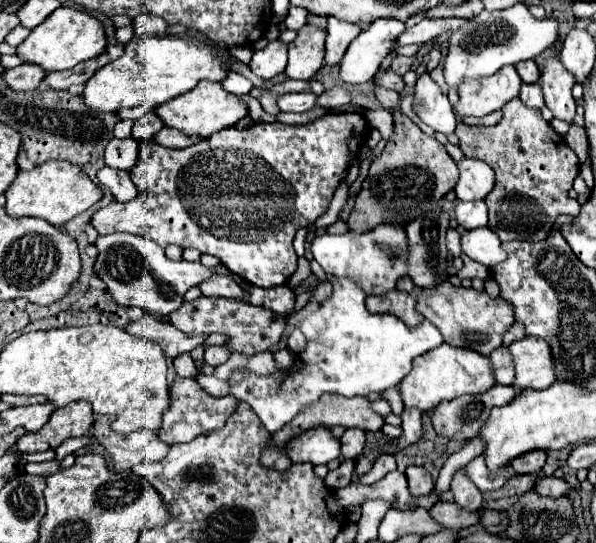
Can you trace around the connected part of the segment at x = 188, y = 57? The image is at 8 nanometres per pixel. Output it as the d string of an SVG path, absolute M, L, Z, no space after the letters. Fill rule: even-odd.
M144 35L144 37L134 37L128 45L126 45L126 51L122 57L118 57L116 61L108 63L106 67L98 69L94 73L92 79L88 79L86 83L86 89L82 93L82 97L86 99L86 105L94 111L120 111L120 109L126 109L126 107L138 107L142 105L144 109L152 111L156 109L160 103L164 101L170 101L182 93L188 93L192 91L198 81L202 79L208 79L208 81L222 81L228 77L228 73L232 71L230 69L230 63L232 63L232 57L230 55L224 55L224 57L218 57L204 41L192 37L192 35Z

